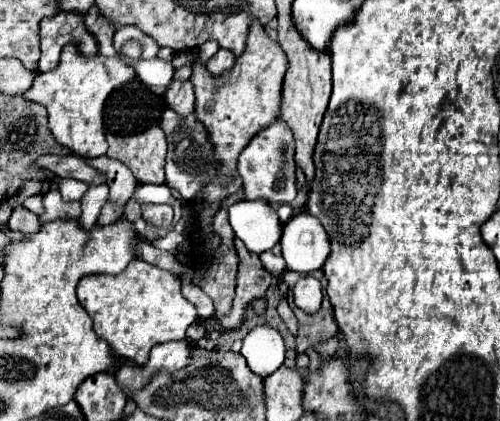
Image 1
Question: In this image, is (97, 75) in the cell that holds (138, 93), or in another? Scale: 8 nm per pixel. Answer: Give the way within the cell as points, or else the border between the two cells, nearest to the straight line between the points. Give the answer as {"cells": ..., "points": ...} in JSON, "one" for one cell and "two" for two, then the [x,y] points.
{"cells":"two","points":[[106,155],[108,151],[106,129],[104,126],[106,100],[114,90],[138,78]]}

